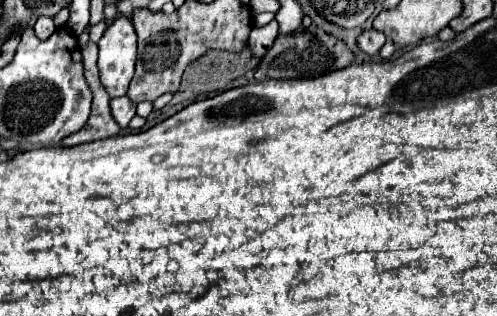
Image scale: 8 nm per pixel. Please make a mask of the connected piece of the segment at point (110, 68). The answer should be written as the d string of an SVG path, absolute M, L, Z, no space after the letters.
M116 17L98 41L100 81L110 97L126 95L134 75L136 61L136 29L130 17Z

